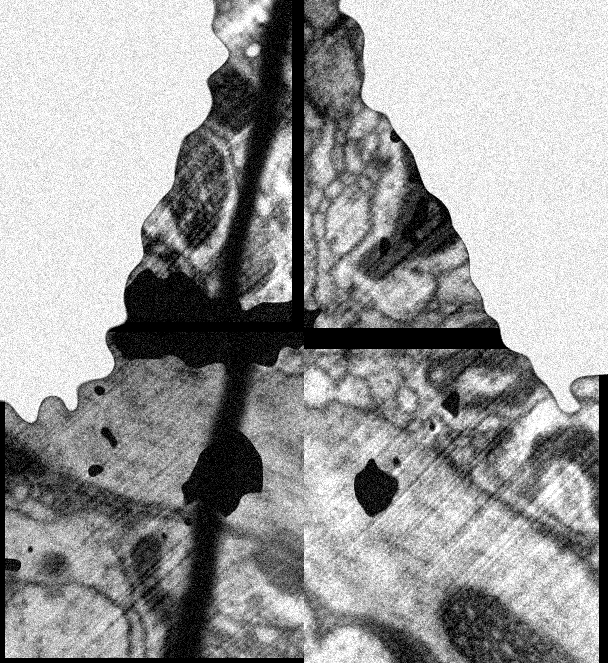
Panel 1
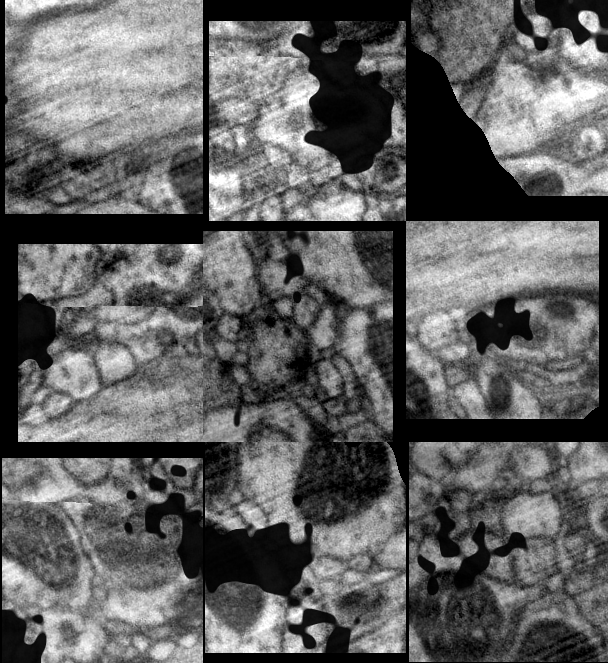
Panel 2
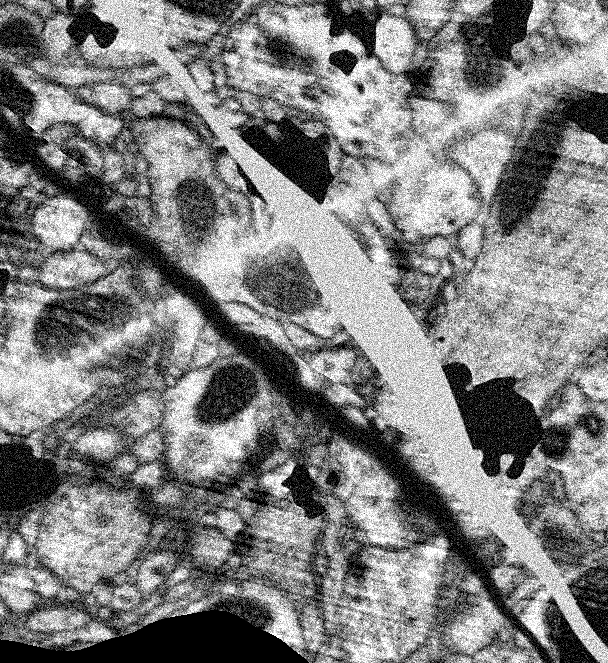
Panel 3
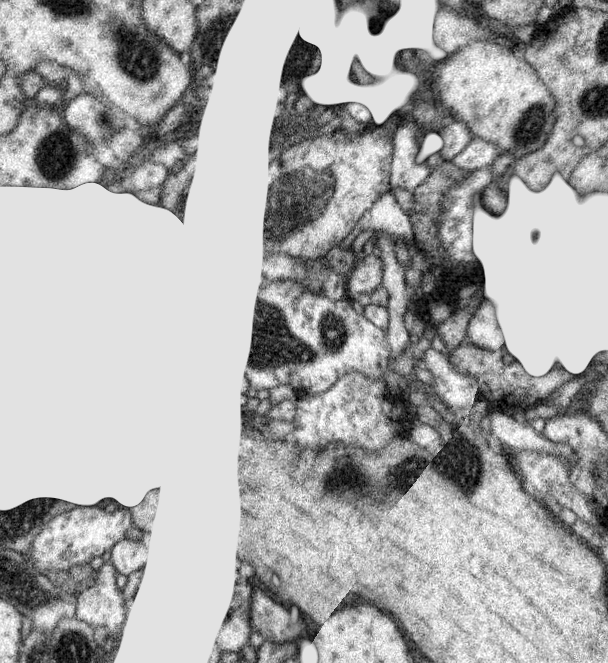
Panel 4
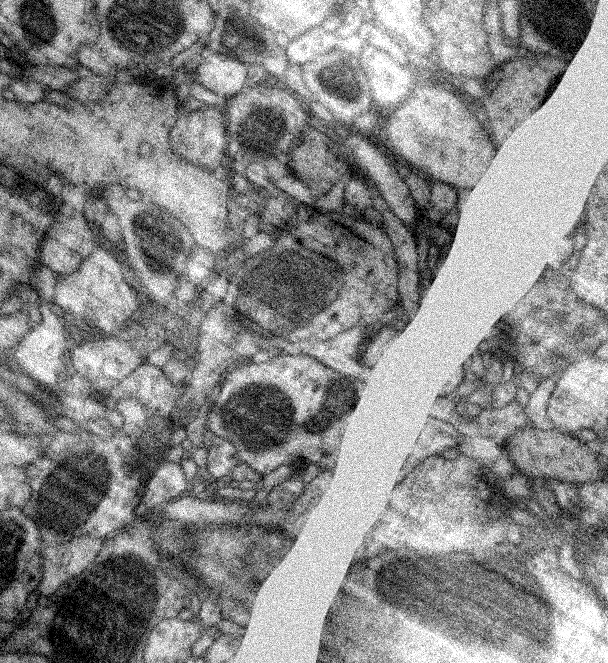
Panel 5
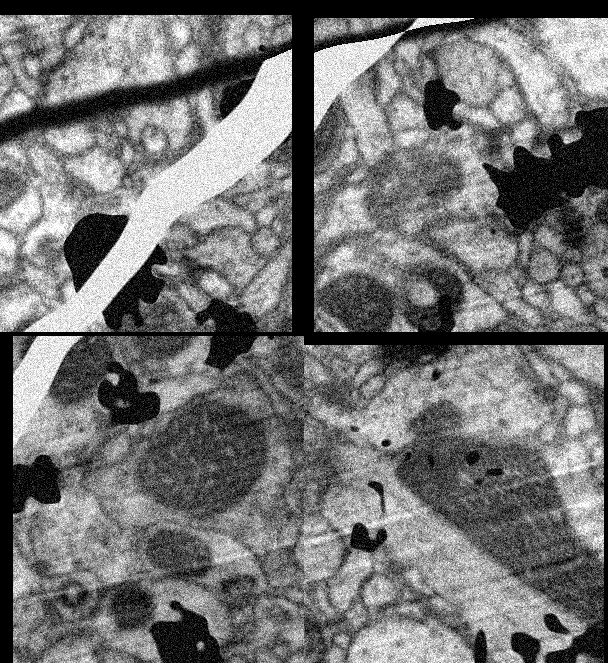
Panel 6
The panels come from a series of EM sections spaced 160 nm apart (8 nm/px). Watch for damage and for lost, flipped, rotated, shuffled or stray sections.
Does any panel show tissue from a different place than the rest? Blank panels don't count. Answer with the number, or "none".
none

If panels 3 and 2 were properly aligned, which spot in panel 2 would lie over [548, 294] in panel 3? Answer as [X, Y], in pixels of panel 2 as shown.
[455, 234]

